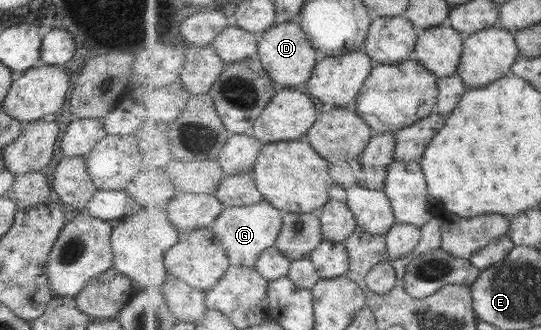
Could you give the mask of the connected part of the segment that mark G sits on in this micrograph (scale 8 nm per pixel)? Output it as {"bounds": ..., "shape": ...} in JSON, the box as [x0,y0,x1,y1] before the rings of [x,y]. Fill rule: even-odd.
{"bounds":[212,200,284,268],"shape":[[[266,200],[248,206],[227,206],[212,228],[216,232],[216,237],[227,248],[231,265],[254,268],[263,251],[277,245],[277,239],[284,228],[284,215],[283,210]]]}

